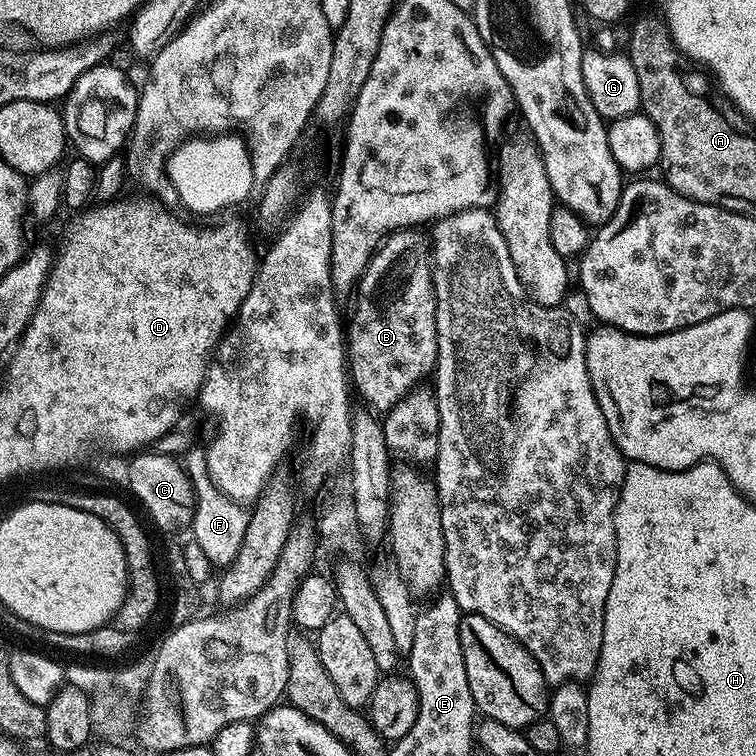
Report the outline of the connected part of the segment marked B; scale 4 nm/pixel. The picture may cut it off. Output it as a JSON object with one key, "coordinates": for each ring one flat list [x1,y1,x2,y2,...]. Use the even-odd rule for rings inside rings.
{"coordinates":[[415,227,401,228,384,237,354,293,356,317,352,320,352,332,350,328,350,368,354,376,356,371,365,398,380,414,391,411,403,396,423,381,420,380,423,376,431,377,436,367,436,295,432,281,432,254,429,237,420,232,423,231]]}

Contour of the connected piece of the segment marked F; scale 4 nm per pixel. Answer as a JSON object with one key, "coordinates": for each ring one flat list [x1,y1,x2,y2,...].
{"coordinates":[[194,446,185,453,184,468,191,478,192,488,196,494,197,510,190,525,191,532,194,532,193,539,200,544,200,548,215,567,226,568,232,564,238,550,241,549,250,514,242,504,230,499,212,483,208,474,207,453,203,447]]}

